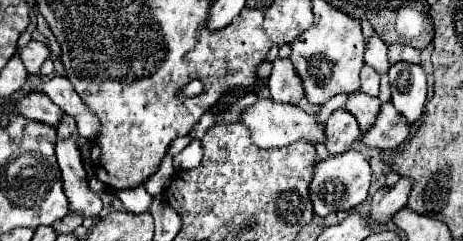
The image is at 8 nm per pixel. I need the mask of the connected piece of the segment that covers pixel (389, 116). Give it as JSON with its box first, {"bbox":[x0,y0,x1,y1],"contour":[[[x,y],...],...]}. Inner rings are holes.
{"bbox":[361,103,409,151],"contour":[[[383,103],[379,117],[367,129],[361,139],[369,149],[379,149],[379,151],[395,151],[409,135],[407,123],[403,123],[403,117],[395,111],[391,103]]]}

